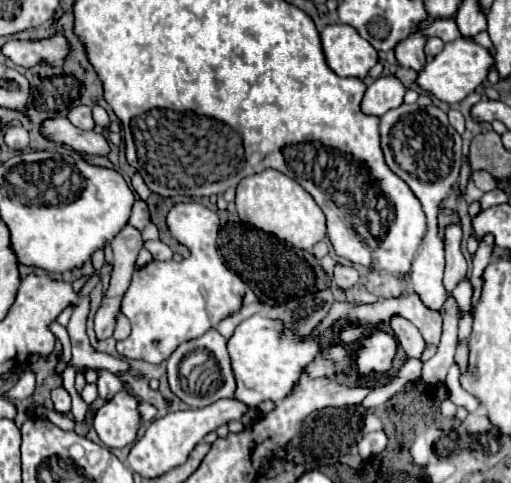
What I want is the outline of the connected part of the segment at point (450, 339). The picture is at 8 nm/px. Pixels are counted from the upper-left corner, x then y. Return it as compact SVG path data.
M447 298L441 308L443 316L443 338L437 348L437 354L423 364L421 380L427 384L439 384L445 380L449 366L453 364L455 348L457 348L457 302L455 298Z

